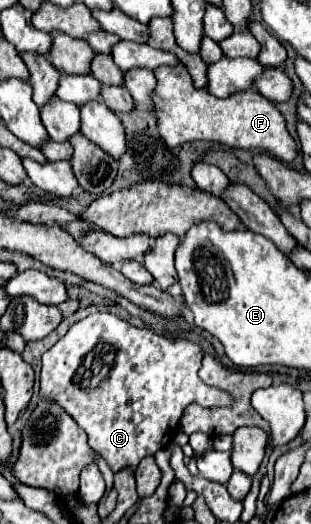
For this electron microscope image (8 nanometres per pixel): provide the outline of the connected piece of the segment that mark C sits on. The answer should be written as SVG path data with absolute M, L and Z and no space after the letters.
M96 313L96 315L88 315L86 319L74 323L70 327L70 331L50 351L44 353L44 357L42 357L42 377L40 377L40 397L48 397L48 399L60 403L60 407L64 407L74 417L74 421L88 433L88 445L108 461L108 465L110 465L110 469L114 473L118 473L122 469L132 469L134 471L138 467L138 463L146 455L154 455L156 451L160 451L160 449L170 445L174 431L178 431L180 417L182 417L184 409L190 403L200 403L202 407L218 407L218 405L226 405L228 407L228 403L232 403L232 399L228 399L228 395L224 395L224 391L216 391L214 387L208 387L206 383L200 381L198 369L200 369L202 357L204 357L204 351L202 351L202 347L198 343L192 343L188 339L172 339L168 335L156 335L148 327L138 329L138 327L130 325L128 321L120 319L114 313Z

